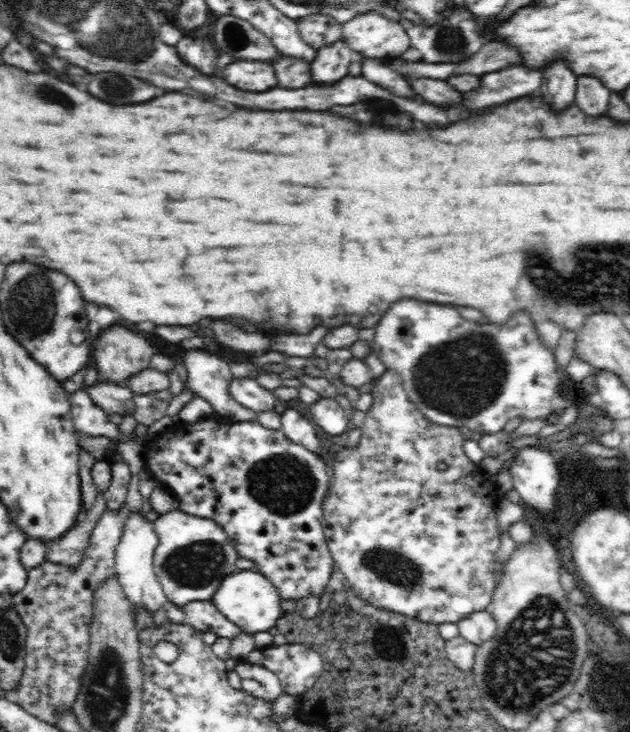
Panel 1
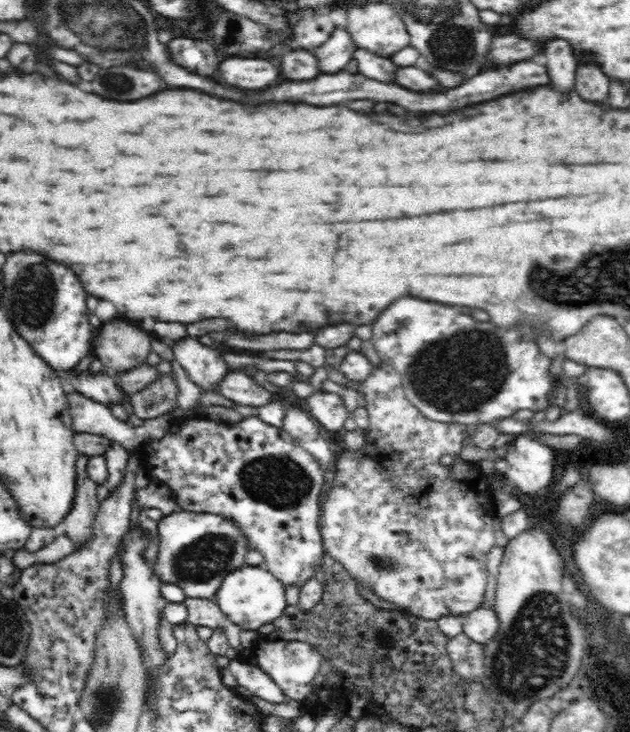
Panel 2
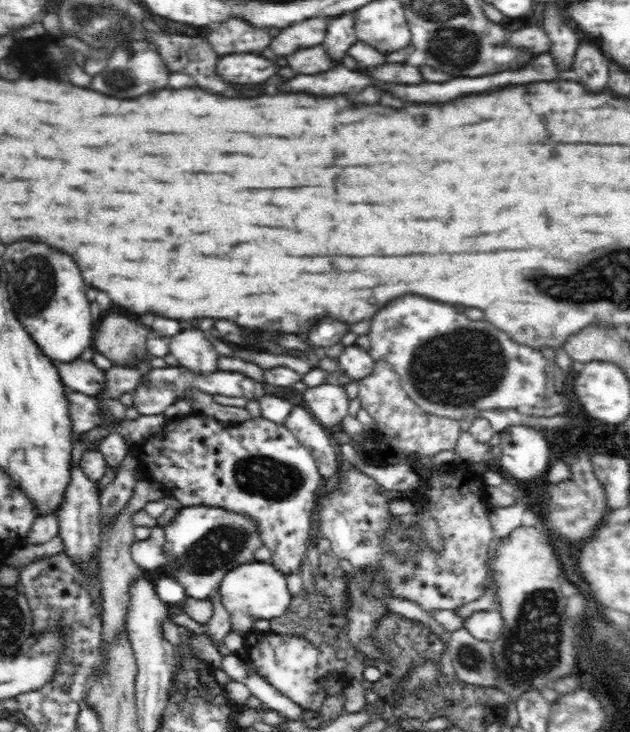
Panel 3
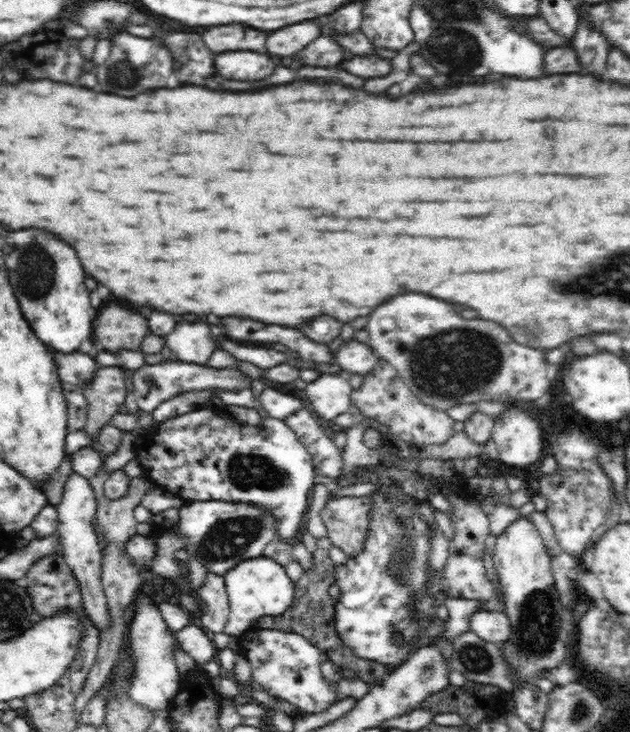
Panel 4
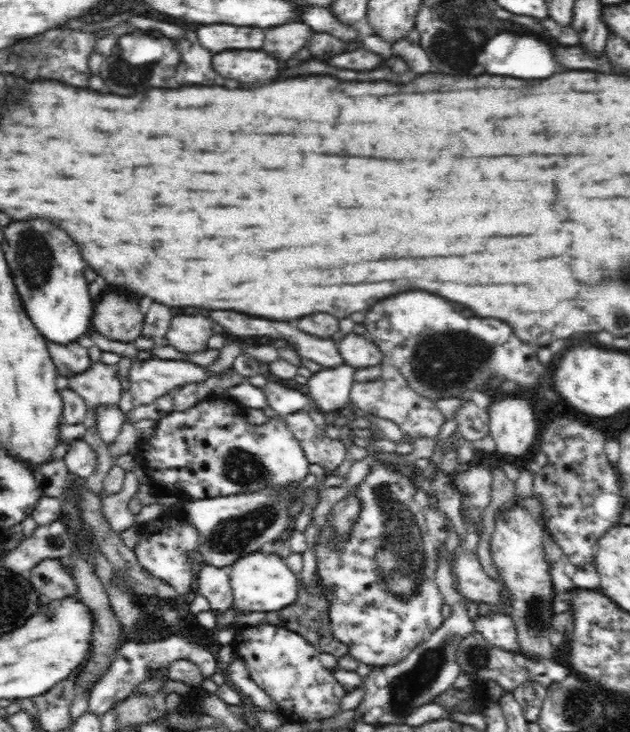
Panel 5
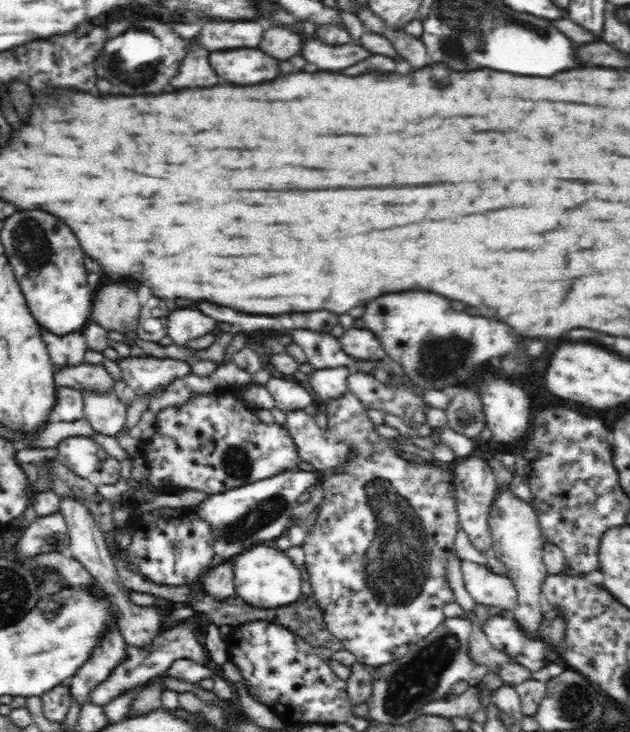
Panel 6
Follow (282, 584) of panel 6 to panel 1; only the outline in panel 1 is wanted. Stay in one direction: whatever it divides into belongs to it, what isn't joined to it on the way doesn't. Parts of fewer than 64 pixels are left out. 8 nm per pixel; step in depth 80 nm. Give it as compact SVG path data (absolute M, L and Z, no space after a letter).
M244 569L244 572L232 573L225 577L211 601L222 615L240 628L242 633L254 635L257 632L269 632L270 628L279 626L282 621L282 599L276 587L266 576L252 569Z

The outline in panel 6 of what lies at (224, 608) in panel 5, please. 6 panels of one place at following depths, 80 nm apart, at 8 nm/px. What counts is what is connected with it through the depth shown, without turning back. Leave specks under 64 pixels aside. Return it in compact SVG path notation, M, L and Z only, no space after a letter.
M234 558L230 562L215 564L205 573L205 578L200 580L198 585L216 601L230 598L235 594L234 564Z

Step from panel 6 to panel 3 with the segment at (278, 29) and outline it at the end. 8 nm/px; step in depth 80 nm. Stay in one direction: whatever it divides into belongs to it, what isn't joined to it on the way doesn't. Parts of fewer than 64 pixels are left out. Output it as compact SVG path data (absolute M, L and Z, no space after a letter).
M313 17L300 20L284 28L270 44L276 54L288 56L296 50L322 45L327 33L329 18Z

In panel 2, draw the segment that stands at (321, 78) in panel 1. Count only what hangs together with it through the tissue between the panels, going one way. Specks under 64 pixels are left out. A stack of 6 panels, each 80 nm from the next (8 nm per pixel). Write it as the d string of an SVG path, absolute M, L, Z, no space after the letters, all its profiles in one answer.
M339 26L324 44L314 49L313 53L318 60L320 74L336 74L344 70L348 62L353 59L356 49L348 31Z

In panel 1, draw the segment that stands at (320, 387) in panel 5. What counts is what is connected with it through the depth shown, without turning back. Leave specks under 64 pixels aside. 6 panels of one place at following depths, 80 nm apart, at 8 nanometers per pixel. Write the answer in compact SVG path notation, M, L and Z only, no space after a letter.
M322 398L312 403L309 409L309 418L316 422L326 436L339 436L349 430L346 410L340 407L335 398Z

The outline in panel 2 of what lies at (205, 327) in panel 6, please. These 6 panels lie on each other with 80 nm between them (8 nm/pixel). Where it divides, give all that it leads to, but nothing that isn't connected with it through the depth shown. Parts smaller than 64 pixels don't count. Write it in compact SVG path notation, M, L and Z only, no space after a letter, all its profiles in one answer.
M183 338L182 342L173 345L173 351L177 362L186 370L189 380L196 384L202 393L221 395L217 386L231 371L218 351L198 344L196 338Z

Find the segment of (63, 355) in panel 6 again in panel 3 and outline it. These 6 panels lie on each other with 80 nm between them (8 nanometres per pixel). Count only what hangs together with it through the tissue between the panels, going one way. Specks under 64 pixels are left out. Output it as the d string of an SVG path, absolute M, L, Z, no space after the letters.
M78 357L69 363L56 363L59 375L65 386L72 390L98 398L105 391L105 371L93 363L85 362Z

